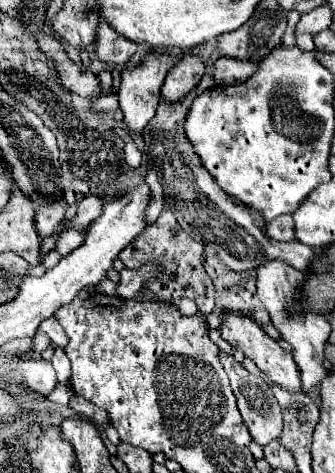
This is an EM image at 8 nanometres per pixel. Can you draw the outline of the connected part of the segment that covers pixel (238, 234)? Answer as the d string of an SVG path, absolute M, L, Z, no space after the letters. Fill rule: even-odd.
M193 88L181 102L169 104L161 100L157 106L157 114L143 130L147 160L149 160L149 166L157 172L159 182L163 186L165 206L169 206L169 210L175 214L181 228L193 240L215 250L215 254L231 270L245 272L245 270L255 270L269 260L285 260L289 266L301 270L303 274L309 274L317 260L317 252L297 240L275 242L267 238L267 234L263 232L265 220L261 218L261 214L241 204L239 200L233 200L233 196L223 192L213 180L213 176L201 166L201 160L193 152L193 146L189 144L183 130L185 116L197 96L199 96L199 90Z

